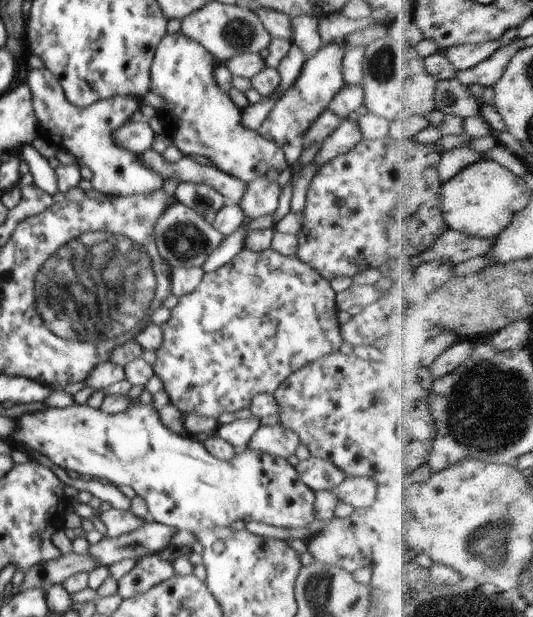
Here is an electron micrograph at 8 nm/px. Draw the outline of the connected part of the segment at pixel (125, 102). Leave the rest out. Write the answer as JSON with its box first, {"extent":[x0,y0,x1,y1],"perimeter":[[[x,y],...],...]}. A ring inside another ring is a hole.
{"extent":[25,67,163,198],"perimeter":[[[46,67],[28,69],[25,83],[31,90],[40,136],[45,136],[58,149],[74,154],[80,166],[87,166],[93,172],[93,188],[113,198],[148,194],[162,189],[163,178],[143,163],[141,154],[123,149],[112,138],[115,130],[130,121],[132,114],[139,110],[138,98],[114,95],[87,107],[77,107],[66,98],[60,81]]]}

